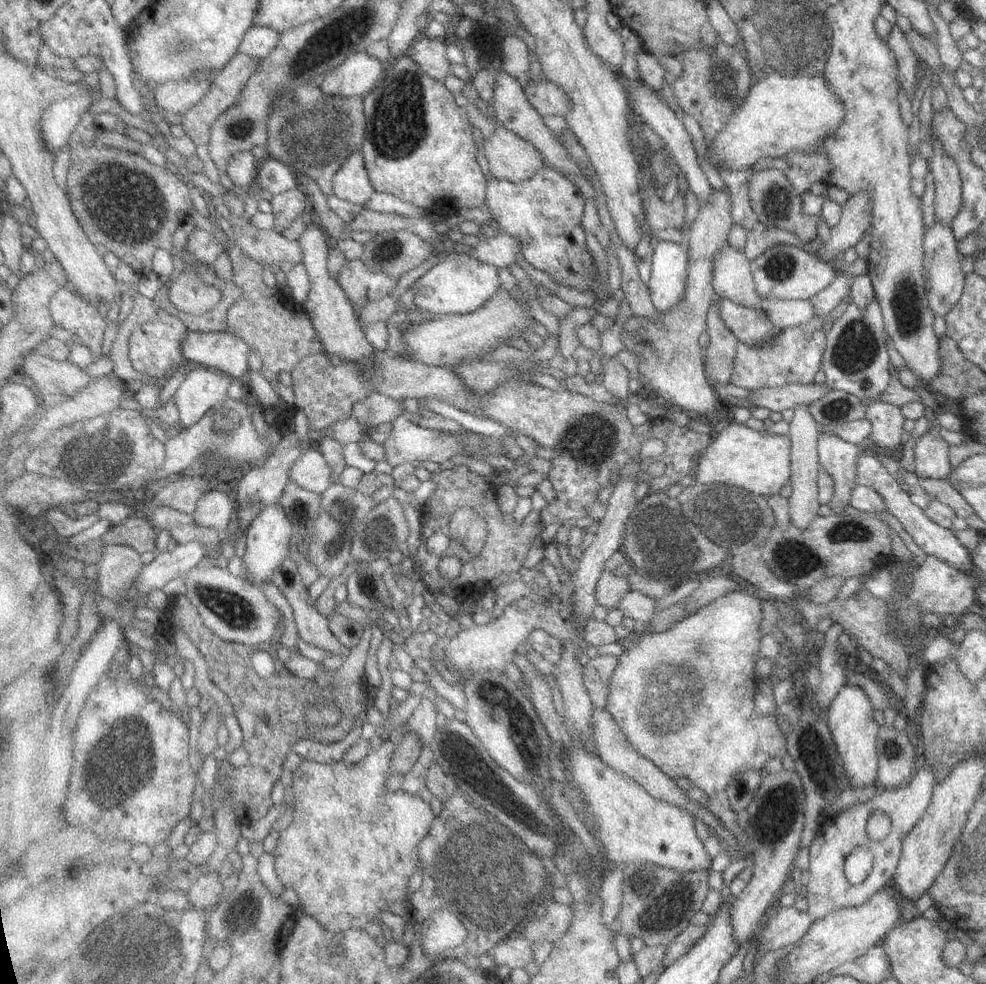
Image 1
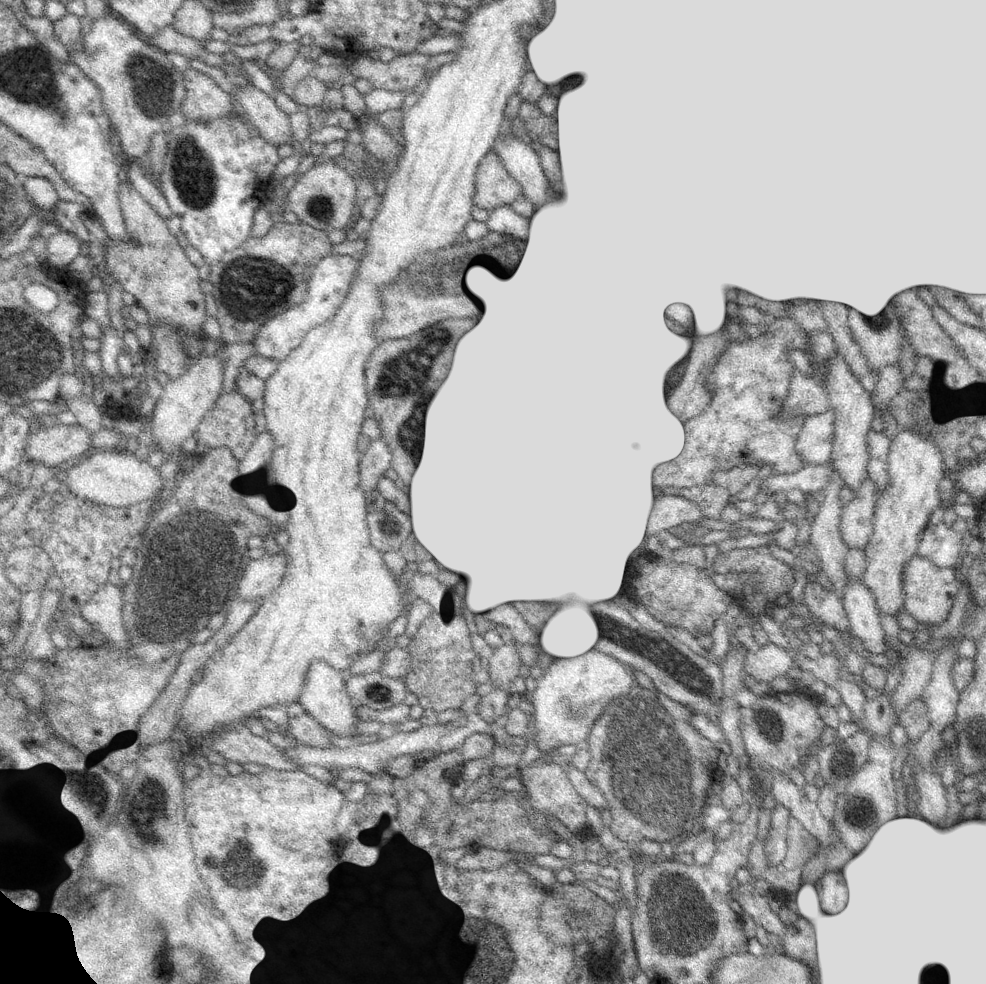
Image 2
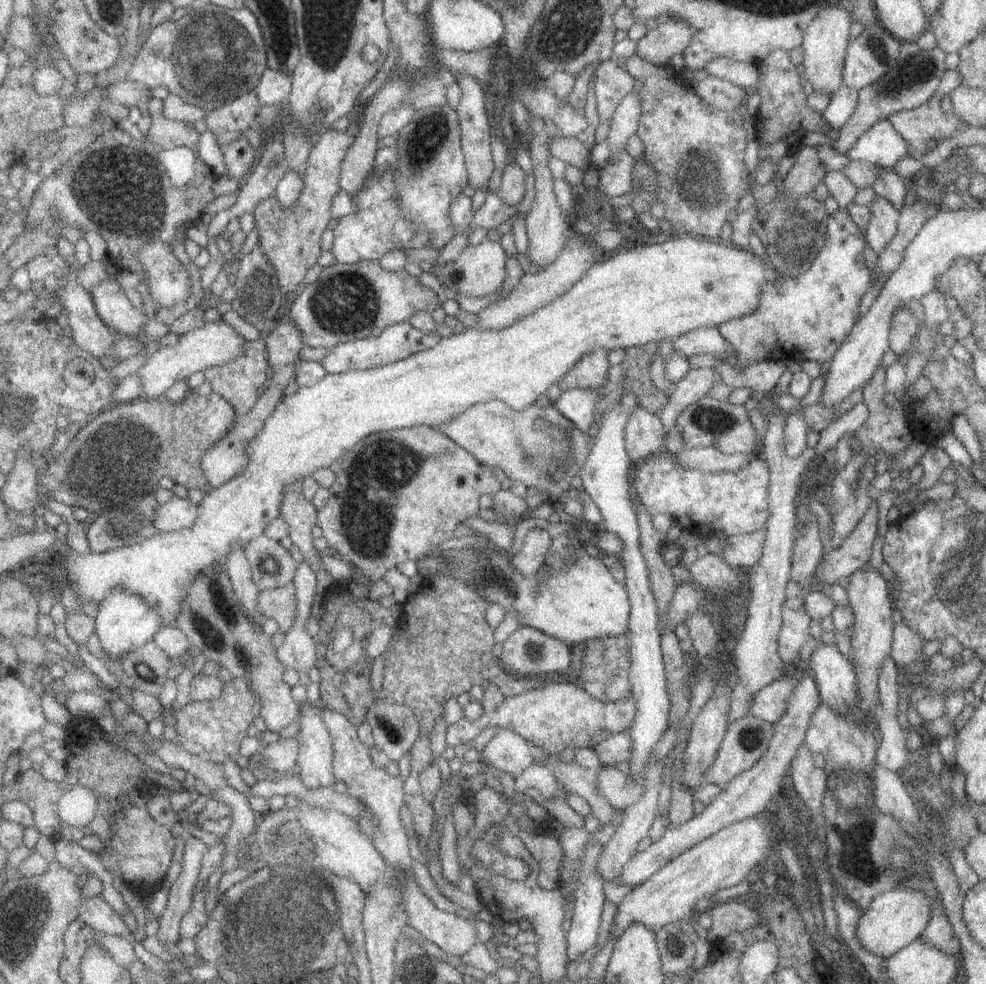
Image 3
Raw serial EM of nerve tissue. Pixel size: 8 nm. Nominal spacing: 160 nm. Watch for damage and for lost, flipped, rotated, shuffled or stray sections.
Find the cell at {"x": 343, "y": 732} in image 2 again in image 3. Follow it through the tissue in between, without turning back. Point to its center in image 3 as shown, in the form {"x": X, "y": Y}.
{"x": 126, "y": 623}

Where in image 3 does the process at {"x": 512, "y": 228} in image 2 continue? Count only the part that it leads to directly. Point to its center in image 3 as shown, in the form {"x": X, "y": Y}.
{"x": 578, "y": 404}

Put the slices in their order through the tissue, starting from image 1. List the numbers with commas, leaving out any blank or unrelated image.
1, 3, 2

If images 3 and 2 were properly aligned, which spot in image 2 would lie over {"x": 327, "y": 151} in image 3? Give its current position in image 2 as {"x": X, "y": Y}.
{"x": 129, "y": 192}

